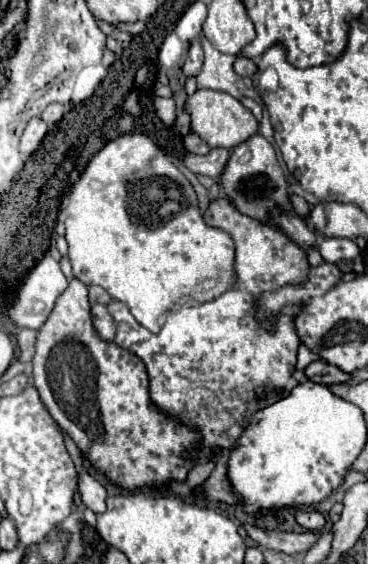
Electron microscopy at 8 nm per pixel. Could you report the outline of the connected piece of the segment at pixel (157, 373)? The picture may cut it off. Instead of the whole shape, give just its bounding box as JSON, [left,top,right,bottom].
[108,198,310,458]

